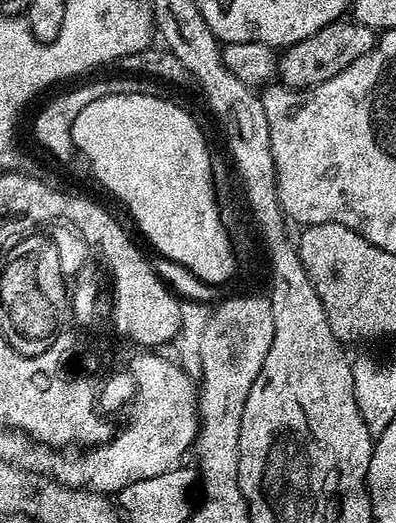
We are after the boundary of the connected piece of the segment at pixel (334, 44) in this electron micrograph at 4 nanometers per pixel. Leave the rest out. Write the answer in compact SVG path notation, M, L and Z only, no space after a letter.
M352 20L332 22L319 28L319 32L307 36L307 40L299 40L294 46L284 47L277 60L276 77L280 85L287 86L290 90L308 92L312 86L323 84L339 76L339 72L351 68L359 56L367 56L377 40L375 31L363 24Z

